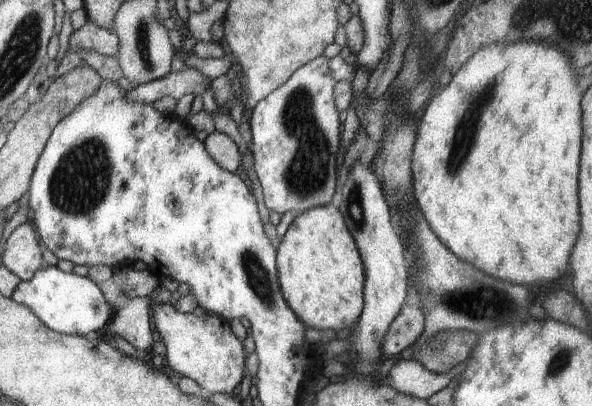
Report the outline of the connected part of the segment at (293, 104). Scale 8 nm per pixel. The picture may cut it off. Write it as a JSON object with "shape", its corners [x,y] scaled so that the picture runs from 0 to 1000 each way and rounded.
{"shape":[[[544,133],[480,200],[424,266],[427,416],[443,458],[454,520],[512,525],[530,510],[557,505],[568,473],[578,374],[574,281],[563,227],[569,200],[554,165],[557,145]]]}

